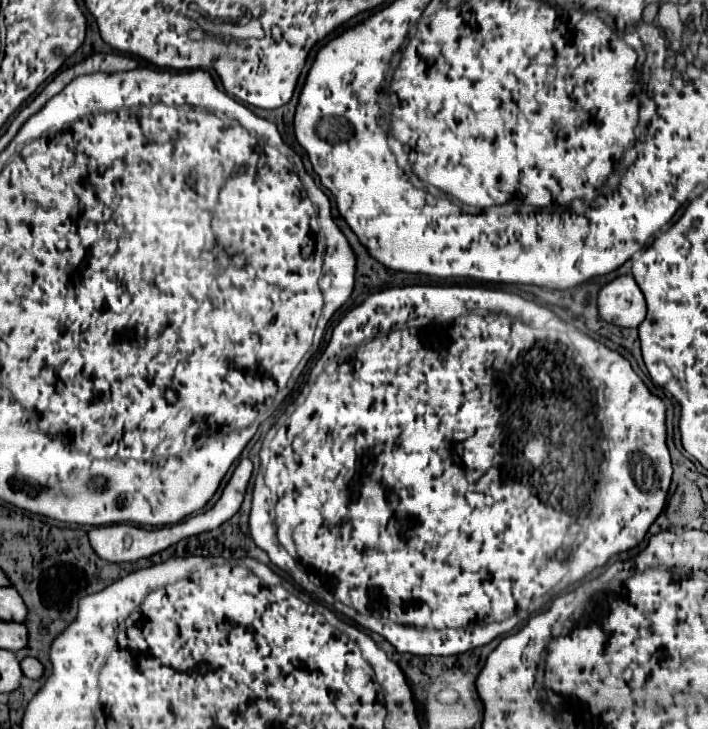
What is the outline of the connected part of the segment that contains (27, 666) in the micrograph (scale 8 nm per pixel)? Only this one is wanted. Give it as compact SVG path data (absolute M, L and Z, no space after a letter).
M33 657L23 659L21 665L23 665L23 675L29 677L29 679L39 679L43 675L43 671L45 671L45 667L37 659L33 659Z

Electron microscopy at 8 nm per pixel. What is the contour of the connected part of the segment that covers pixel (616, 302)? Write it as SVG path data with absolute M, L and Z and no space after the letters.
M621 275L599 291L599 315L607 323L637 329L645 311L645 297L633 275Z

